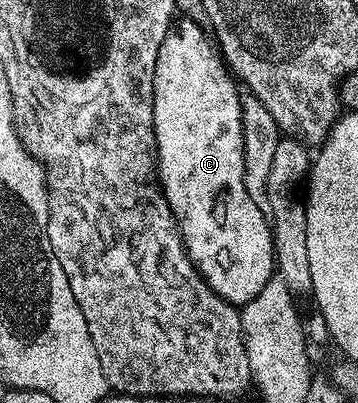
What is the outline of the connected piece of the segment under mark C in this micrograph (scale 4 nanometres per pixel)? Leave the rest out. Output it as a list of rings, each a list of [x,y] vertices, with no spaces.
[[[184,17],[178,18],[168,29],[167,37],[163,37],[163,45],[159,45],[159,57],[155,57],[155,85],[153,86],[153,128],[157,142],[157,173],[161,192],[167,197],[171,205],[171,213],[175,217],[177,227],[181,231],[181,240],[185,243],[191,261],[196,265],[197,272],[204,277],[207,285],[219,297],[228,303],[244,305],[258,296],[259,291],[267,285],[269,279],[275,275],[275,260],[273,258],[273,228],[269,226],[266,212],[251,201],[251,196],[244,188],[244,143],[243,143],[243,95],[239,90],[239,83],[231,74],[221,52],[210,32],[200,27],[195,21]]]

